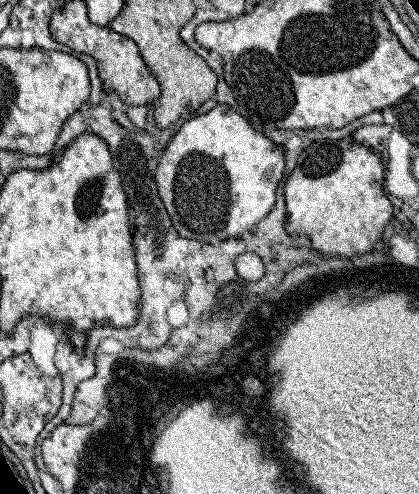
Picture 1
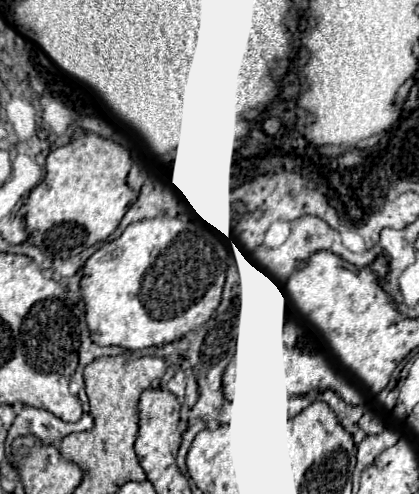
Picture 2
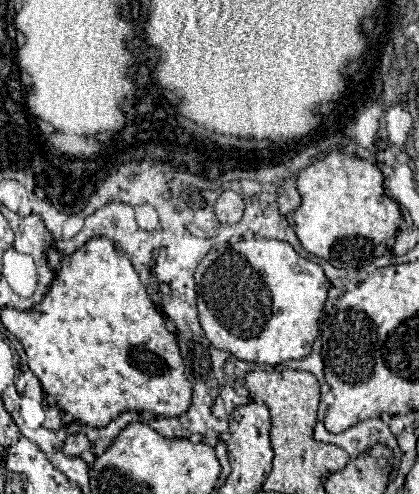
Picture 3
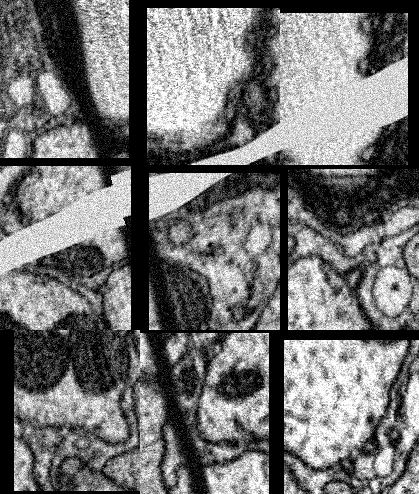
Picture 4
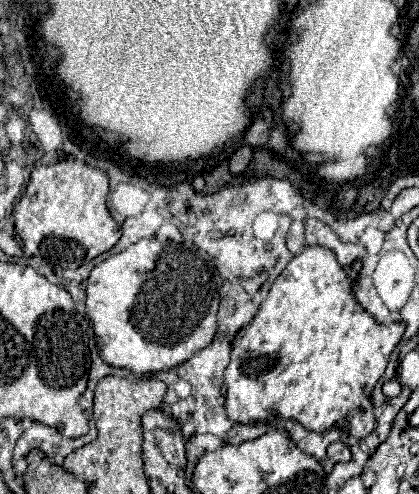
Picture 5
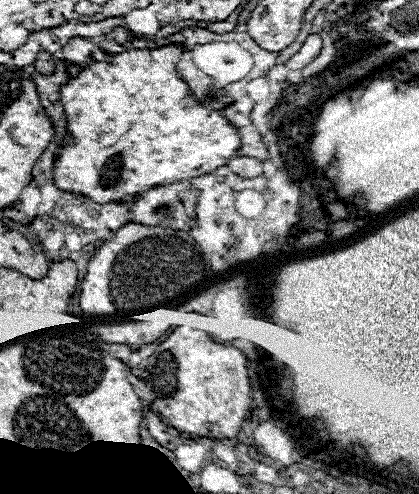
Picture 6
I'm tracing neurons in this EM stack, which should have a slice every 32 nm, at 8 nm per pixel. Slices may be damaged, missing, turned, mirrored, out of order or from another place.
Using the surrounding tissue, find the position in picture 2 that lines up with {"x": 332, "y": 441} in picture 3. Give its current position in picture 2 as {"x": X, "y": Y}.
{"x": 73, "y": 431}

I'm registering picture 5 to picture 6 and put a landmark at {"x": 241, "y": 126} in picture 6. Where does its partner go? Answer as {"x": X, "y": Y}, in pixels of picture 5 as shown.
{"x": 332, "y": 250}

